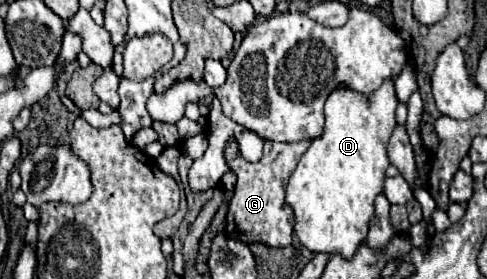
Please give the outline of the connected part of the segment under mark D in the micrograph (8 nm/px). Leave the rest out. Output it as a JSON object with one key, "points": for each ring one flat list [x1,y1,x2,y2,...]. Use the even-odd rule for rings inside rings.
{"points":[[391,78,385,80,371,94,361,94,347,86,337,86,325,100,323,134,311,140,311,146,301,156,287,184,287,204,295,212,295,234,299,236,301,244,305,244,311,252,327,252,327,254,341,254,343,258,353,258,359,244,367,238,369,220,375,214,373,200,379,192,383,192,385,170,389,166,387,142,397,126,395,122,397,104,399,100,395,96]]}

